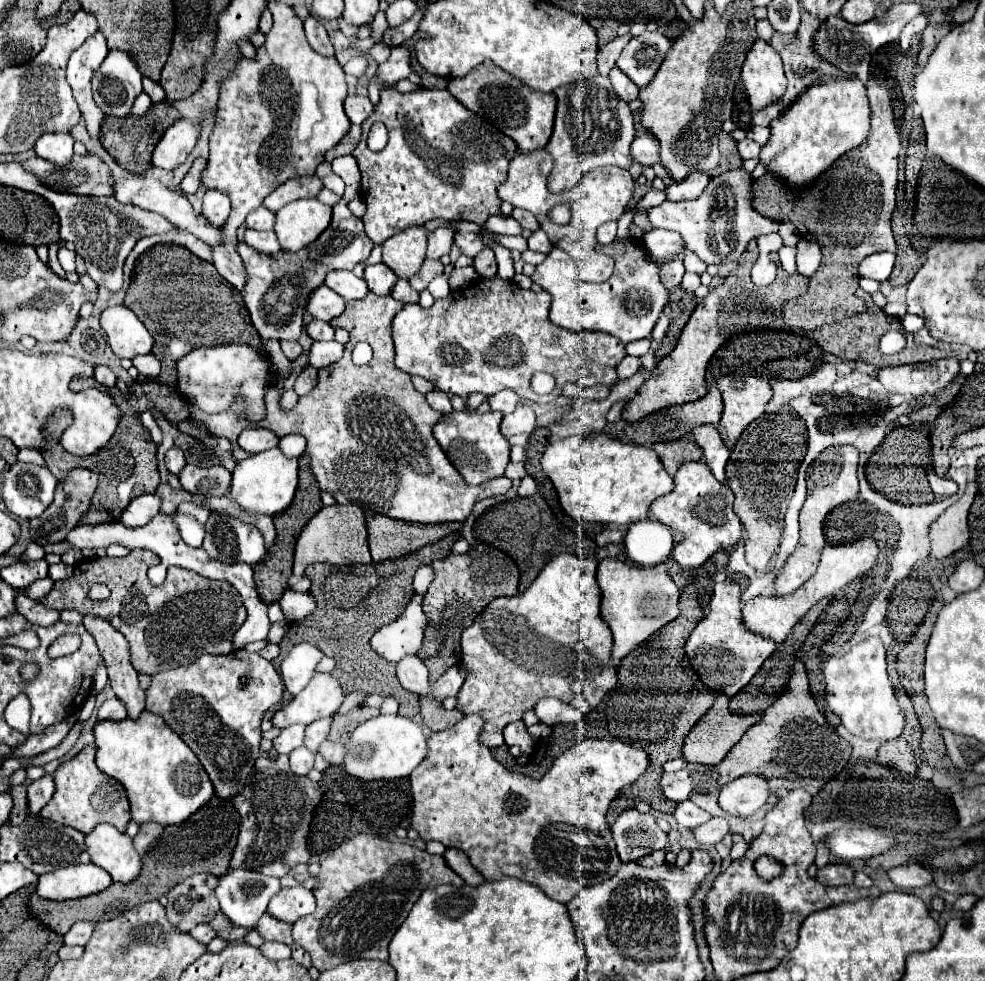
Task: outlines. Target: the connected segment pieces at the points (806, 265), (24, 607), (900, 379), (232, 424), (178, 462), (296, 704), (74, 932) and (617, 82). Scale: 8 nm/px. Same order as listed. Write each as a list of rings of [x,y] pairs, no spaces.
[[[801,239],[797,243],[797,271],[805,277],[811,277],[821,265],[821,249],[815,241]]]
[[[17,593],[17,611],[37,625],[53,625],[59,621],[59,613],[55,609],[45,607],[41,601],[29,599],[25,593]]]
[[[939,359],[931,363],[915,363],[901,367],[879,369],[879,381],[893,393],[921,397],[925,393],[935,395],[945,385],[949,385],[959,373],[959,361]]]
[[[189,405],[189,411],[191,411],[193,419],[203,421],[207,425],[211,435],[215,435],[215,437],[227,437],[231,443],[237,441],[237,437],[239,437],[239,433],[243,429],[251,427],[251,423],[247,419],[237,419],[235,411],[223,411],[223,413],[217,413],[217,415],[209,415],[209,413],[199,411],[193,405]]]
[[[171,447],[171,449],[165,453],[165,465],[167,465],[167,469],[169,469],[171,473],[175,473],[175,475],[181,473],[181,469],[185,467],[185,457],[183,457],[183,453],[181,453],[179,447]]]
[[[315,673],[309,685],[273,715],[271,723],[279,729],[293,723],[309,725],[321,717],[333,717],[343,699],[345,693],[335,677],[329,673]]]
[[[77,921],[67,931],[67,935],[63,935],[63,943],[67,943],[67,945],[85,945],[89,941],[91,933],[93,933],[93,923],[89,923],[89,921]]]
[[[613,67],[613,69],[611,69],[609,79],[611,79],[611,85],[613,85],[615,93],[617,93],[623,101],[631,103],[633,99],[639,97],[639,87],[637,87],[619,67]]]

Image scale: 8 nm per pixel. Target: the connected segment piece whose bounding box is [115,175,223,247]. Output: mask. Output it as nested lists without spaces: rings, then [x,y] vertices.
[[[133,175],[133,177],[129,177],[129,179],[121,181],[121,183],[115,183],[115,199],[121,201],[121,203],[133,203],[133,205],[137,205],[137,207],[155,211],[155,213],[167,217],[175,227],[193,233],[195,237],[199,237],[201,241],[205,241],[205,243],[211,245],[211,247],[217,247],[217,245],[221,245],[221,241],[223,241],[221,227],[211,225],[203,215],[199,215],[199,213],[193,211],[191,203],[187,201],[187,197],[185,197],[183,193],[171,191],[171,189],[163,187],[157,179],[141,179],[141,177]]]

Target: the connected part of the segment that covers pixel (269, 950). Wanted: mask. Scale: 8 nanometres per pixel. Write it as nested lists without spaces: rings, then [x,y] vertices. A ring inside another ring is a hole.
[[[263,943],[261,947],[261,953],[265,955],[265,957],[269,957],[269,959],[289,959],[291,957],[291,947],[287,947],[287,945],[281,945],[281,943]]]

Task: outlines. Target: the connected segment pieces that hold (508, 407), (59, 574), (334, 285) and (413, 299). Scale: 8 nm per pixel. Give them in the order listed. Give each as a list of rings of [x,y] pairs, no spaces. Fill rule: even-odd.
[[[503,389],[503,391],[495,393],[495,395],[491,395],[489,401],[491,401],[491,409],[493,409],[493,411],[511,413],[511,411],[515,409],[515,405],[519,403],[519,397],[517,397],[517,393],[511,391],[511,389]]]
[[[65,563],[51,565],[51,567],[49,567],[49,577],[51,577],[53,581],[57,581],[57,579],[67,579],[71,573],[73,573],[73,567],[71,567],[71,565],[65,565]]]
[[[331,271],[325,277],[325,285],[333,289],[337,295],[345,297],[345,301],[363,299],[369,293],[365,281],[359,279],[353,271]]]
[[[397,281],[391,291],[391,297],[403,303],[419,303],[419,293],[409,285],[409,281]]]

